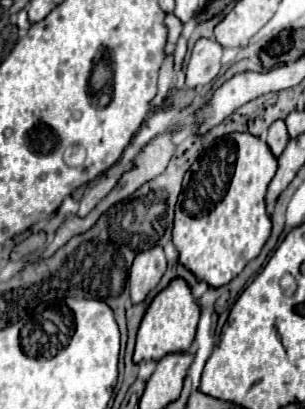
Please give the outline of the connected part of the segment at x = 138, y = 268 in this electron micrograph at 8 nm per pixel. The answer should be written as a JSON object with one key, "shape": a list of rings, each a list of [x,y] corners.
{"shape":[[[155,246],[135,256],[129,274],[129,290],[133,304],[145,300],[145,296],[159,284],[161,276],[165,274],[165,268],[167,268],[167,260],[161,246]]]}

